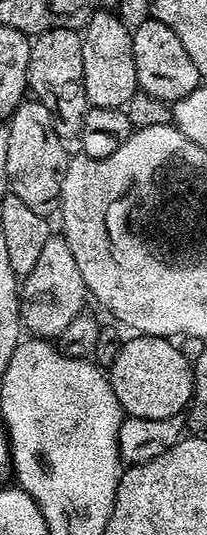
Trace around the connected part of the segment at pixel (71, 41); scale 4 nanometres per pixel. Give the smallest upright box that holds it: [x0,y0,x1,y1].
[27,27,89,138]

